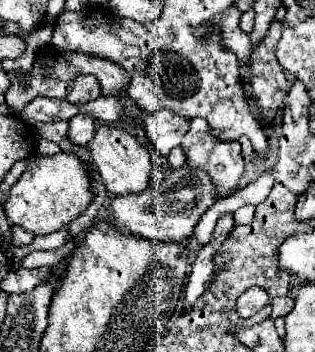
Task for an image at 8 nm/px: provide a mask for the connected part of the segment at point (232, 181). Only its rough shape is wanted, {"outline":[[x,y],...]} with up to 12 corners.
{"outline":[[192,119],[180,145],[192,169],[206,171],[218,197],[244,173],[240,143],[216,141]]}

